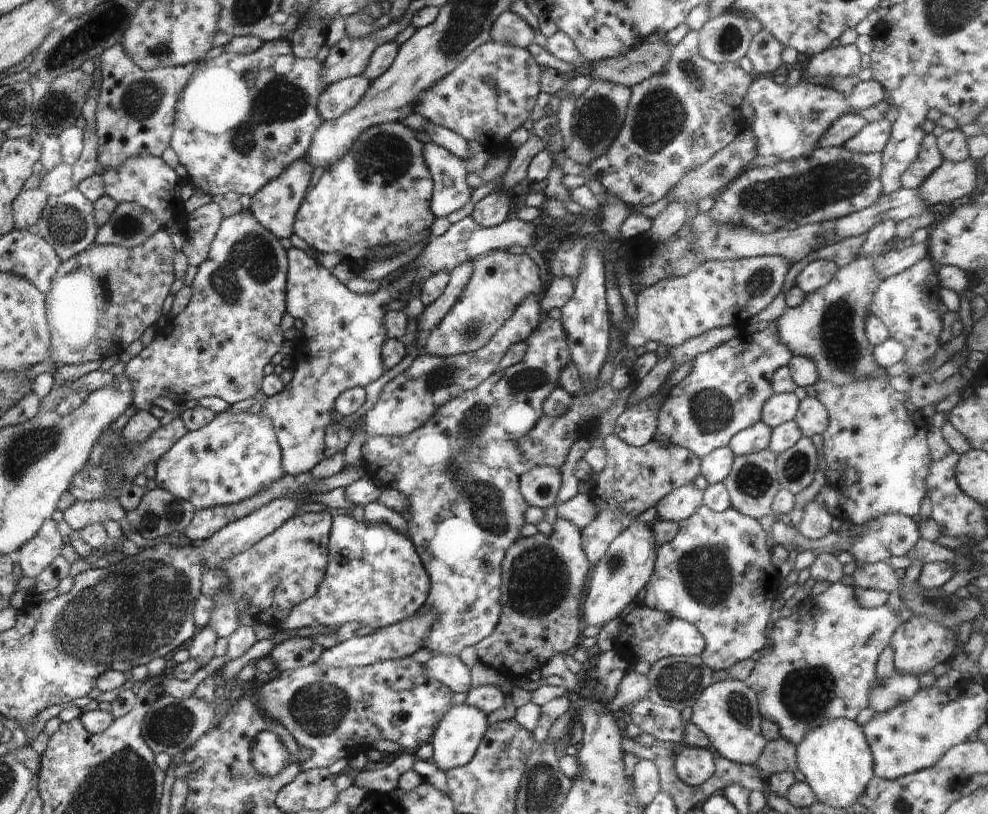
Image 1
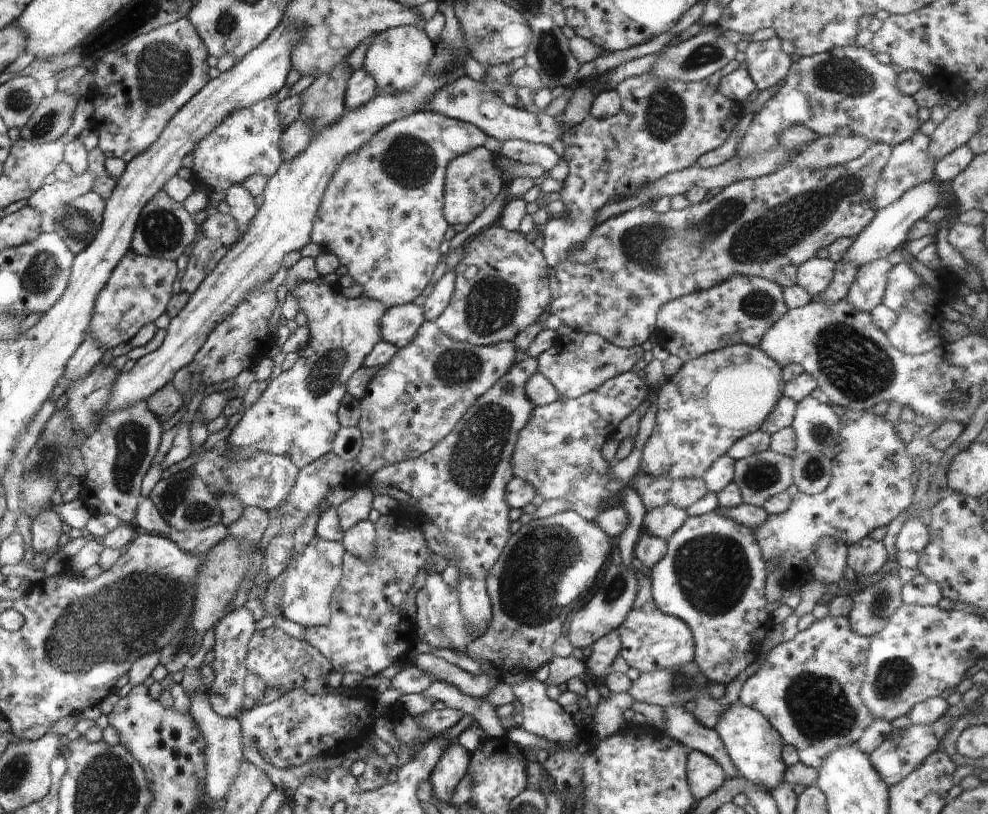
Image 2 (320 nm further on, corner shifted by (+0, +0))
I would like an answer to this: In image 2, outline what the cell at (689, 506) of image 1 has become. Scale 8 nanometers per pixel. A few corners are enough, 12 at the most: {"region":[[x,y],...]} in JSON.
{"region":[[665,504],[646,512],[642,528],[667,541],[688,517]]}

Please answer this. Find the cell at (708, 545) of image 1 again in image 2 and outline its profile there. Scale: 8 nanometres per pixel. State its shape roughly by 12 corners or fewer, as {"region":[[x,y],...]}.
{"region":[[689,516],[651,568],[693,662],[727,685],[776,623],[753,529]]}

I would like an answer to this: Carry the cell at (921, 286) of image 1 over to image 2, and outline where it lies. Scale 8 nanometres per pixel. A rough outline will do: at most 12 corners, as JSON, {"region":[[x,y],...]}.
{"region":[[908,260],[890,269],[882,304],[898,312],[921,282]]}

